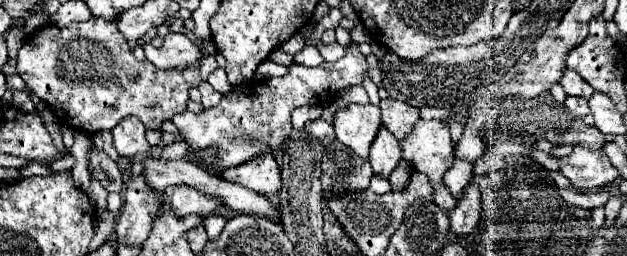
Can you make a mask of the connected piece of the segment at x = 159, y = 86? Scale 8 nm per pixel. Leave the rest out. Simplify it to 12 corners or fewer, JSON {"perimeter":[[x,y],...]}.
{"perimeter":[[115,22],[45,24],[17,72],[83,132],[187,110],[181,72],[137,60]]}

